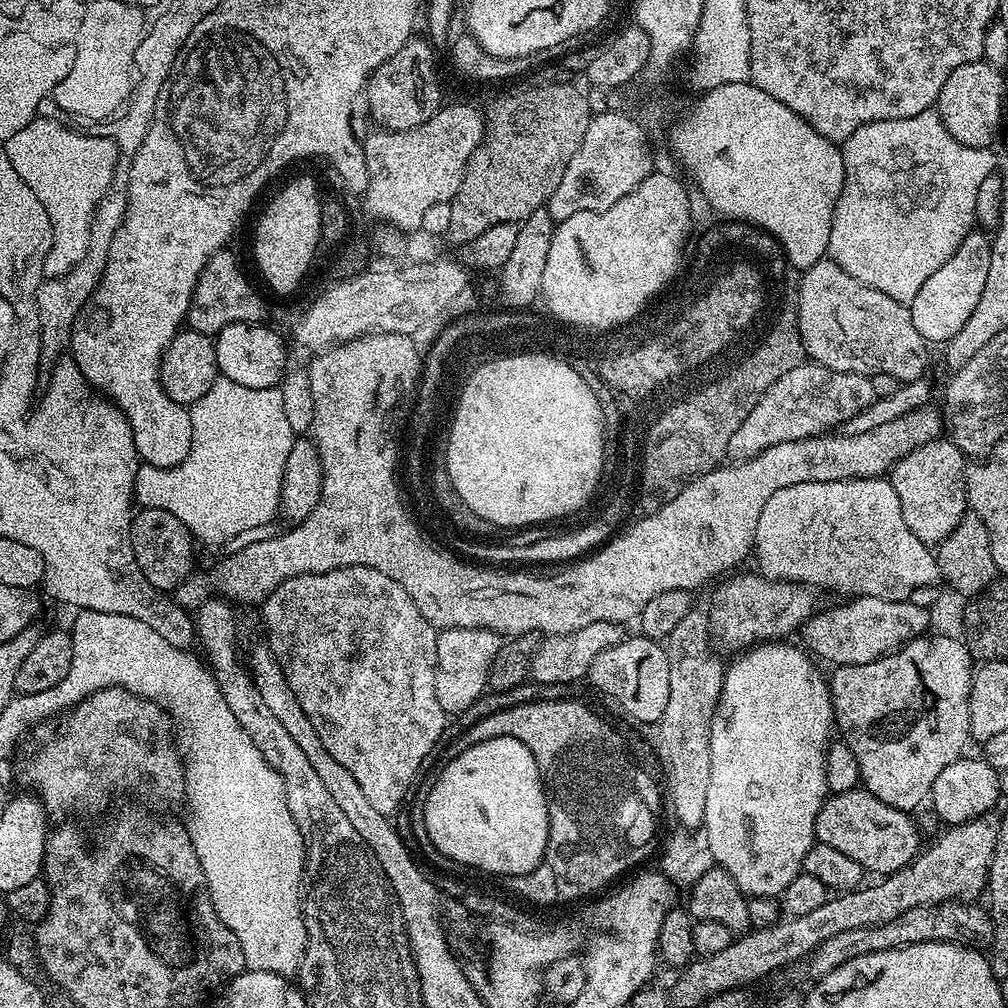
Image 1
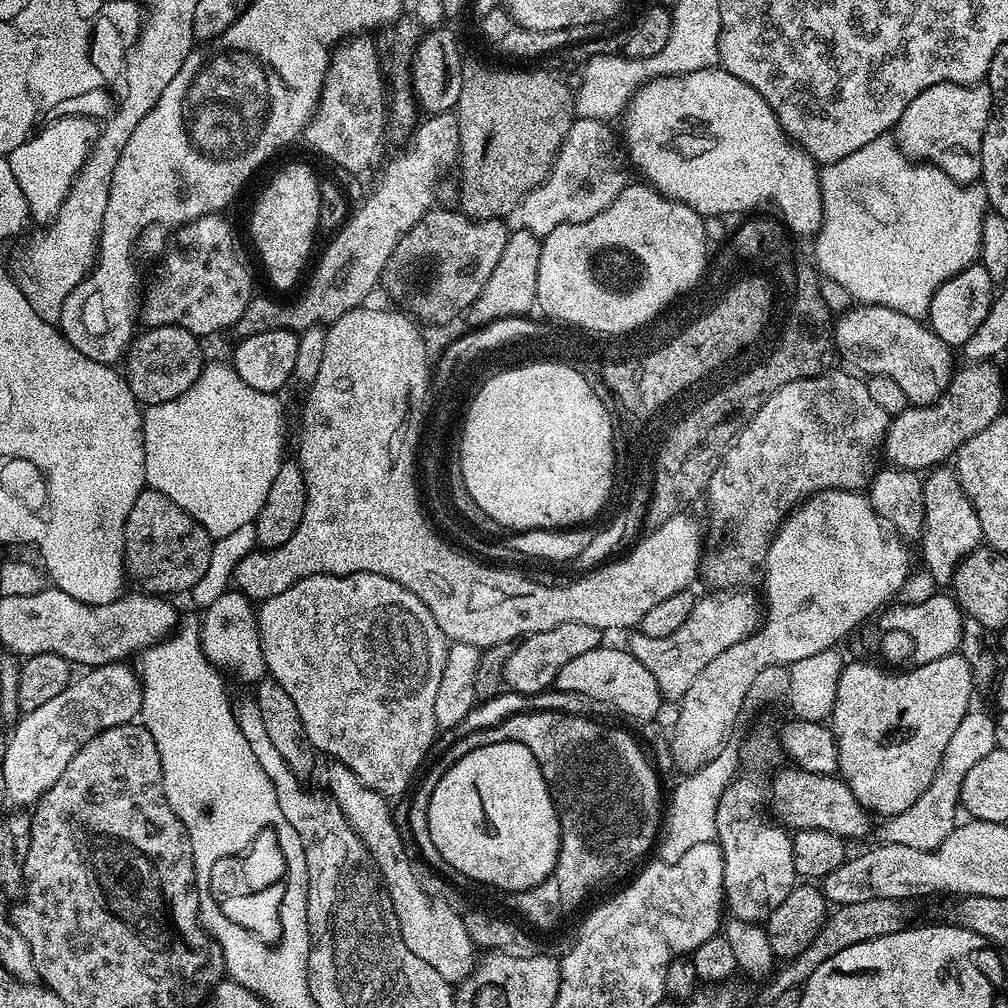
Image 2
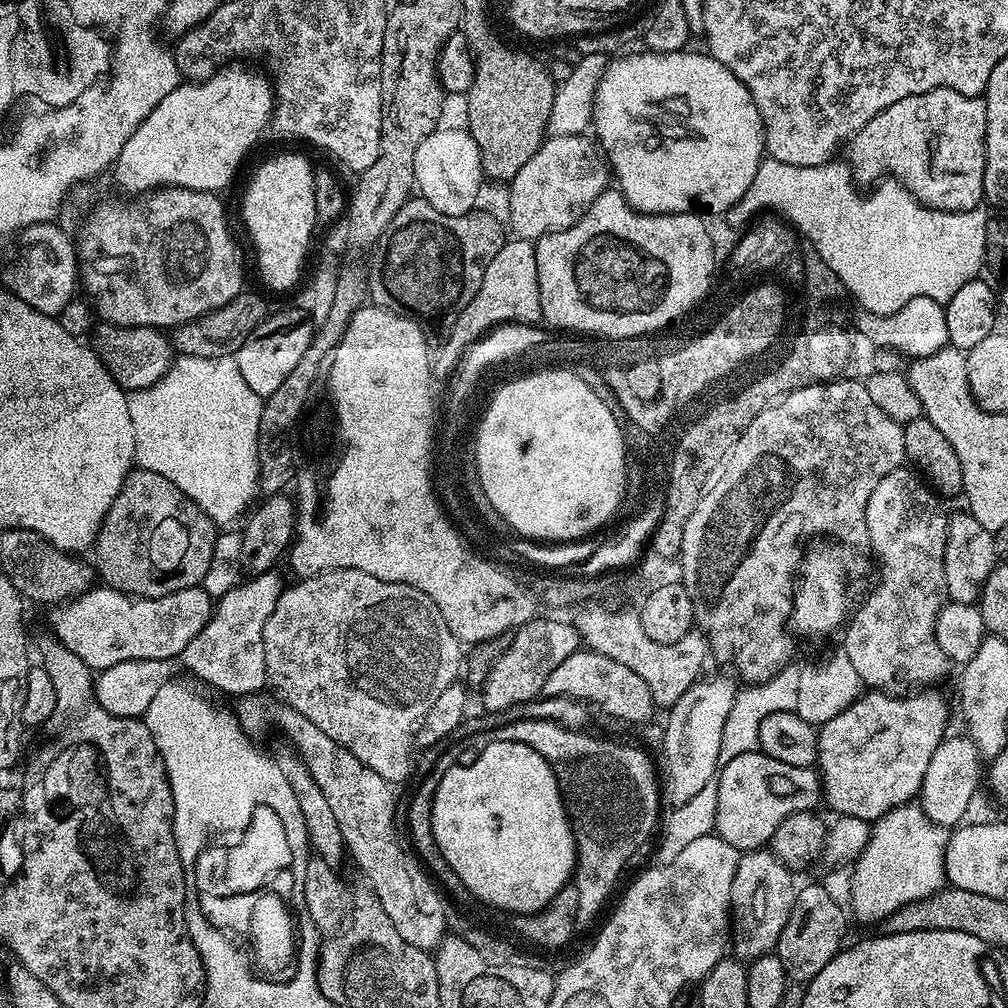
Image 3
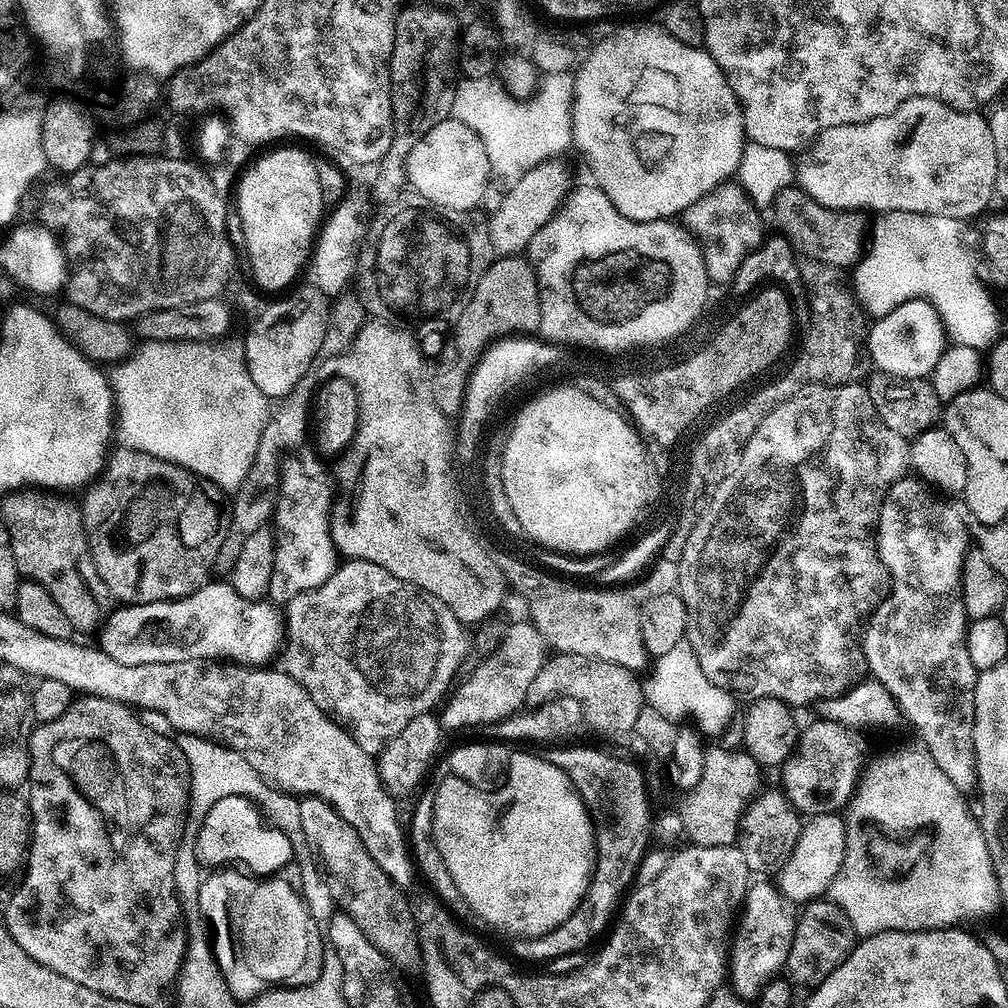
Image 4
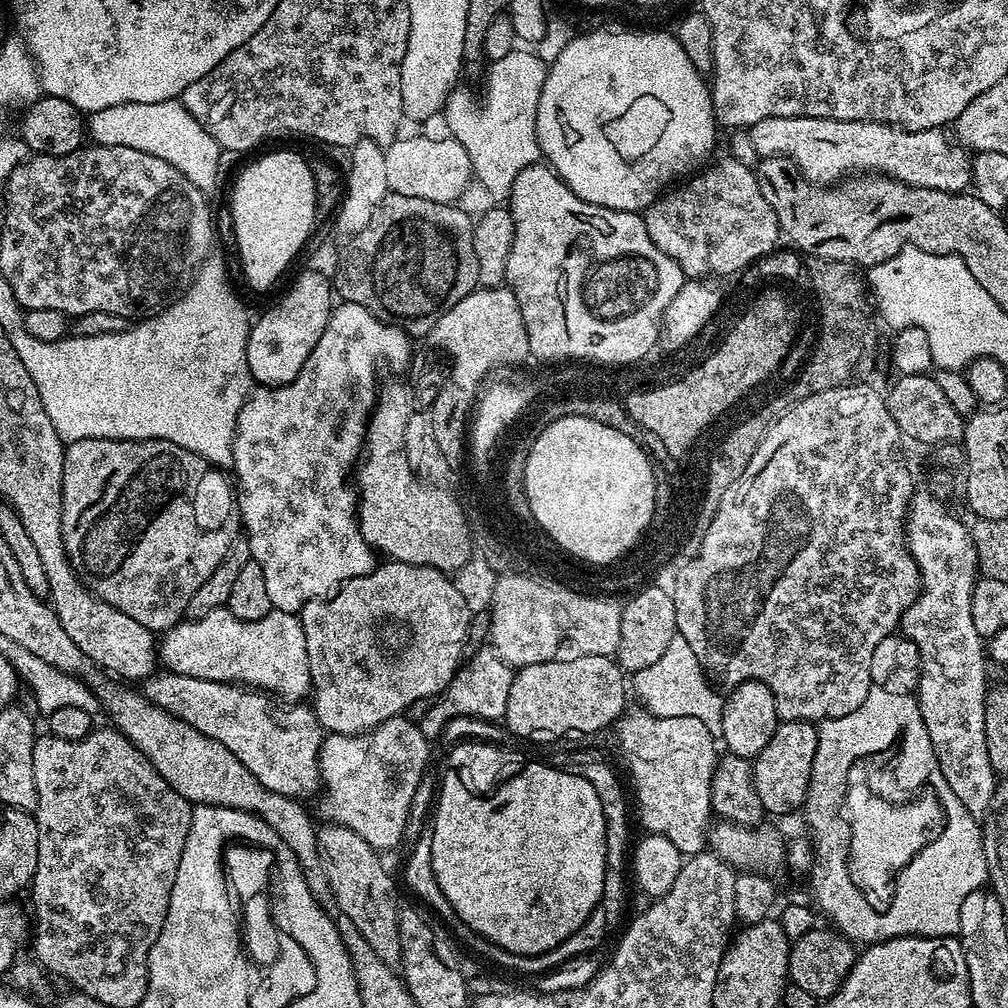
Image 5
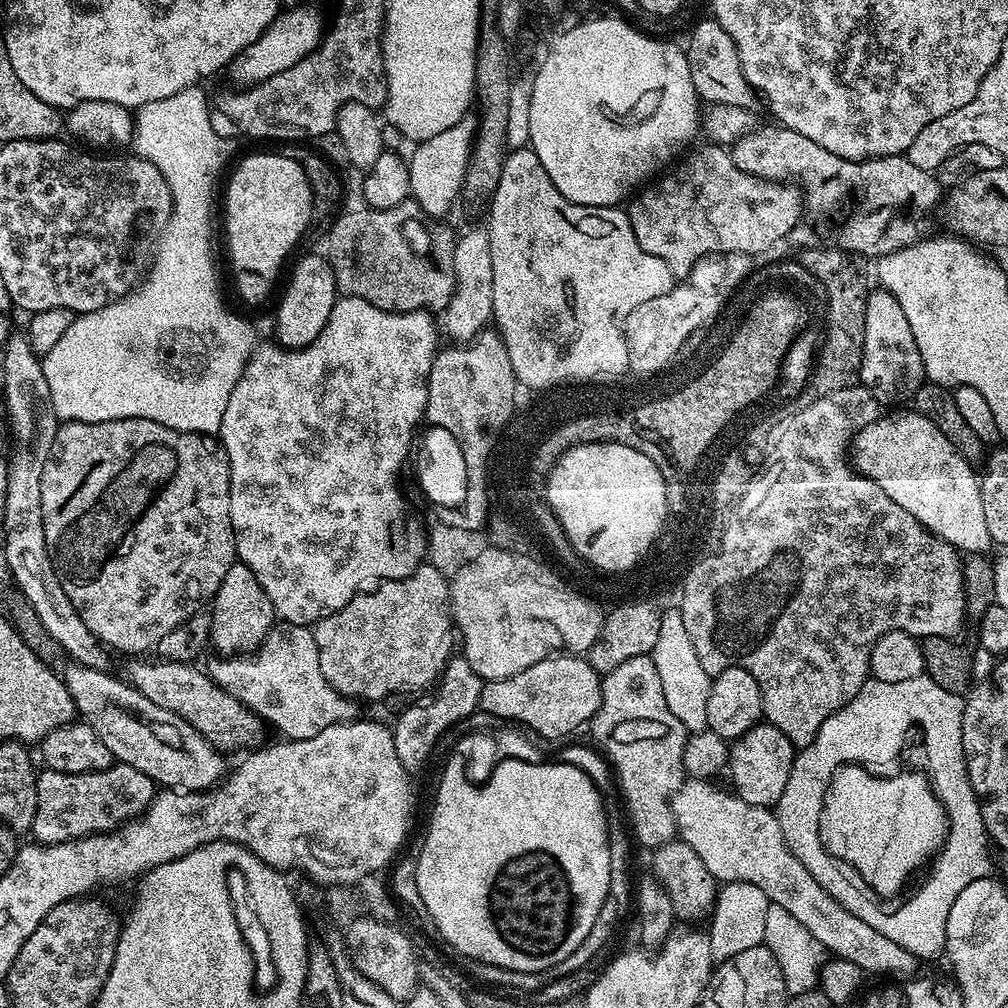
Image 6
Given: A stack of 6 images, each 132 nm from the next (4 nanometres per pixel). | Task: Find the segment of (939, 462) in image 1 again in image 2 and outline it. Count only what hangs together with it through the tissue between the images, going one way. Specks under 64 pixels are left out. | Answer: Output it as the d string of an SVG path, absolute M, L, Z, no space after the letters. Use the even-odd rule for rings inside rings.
M937 466L927 473L924 483L925 522L918 540L924 554L923 567L936 586L951 585L960 565L975 548L981 547L984 535L978 514L960 477L948 466Z

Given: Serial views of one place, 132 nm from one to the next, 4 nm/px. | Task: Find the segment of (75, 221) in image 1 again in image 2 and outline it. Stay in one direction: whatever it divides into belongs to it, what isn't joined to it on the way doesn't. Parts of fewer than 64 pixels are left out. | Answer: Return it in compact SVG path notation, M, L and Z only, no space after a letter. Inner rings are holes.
M80 116L56 120L42 128L24 140L22 146L15 148L6 159L10 170L14 170L14 178L18 178L18 186L22 186L22 194L26 194L31 217L35 221L51 222L64 207L64 200L67 199L76 176L88 162L94 144L94 132L92 136L87 122Z

